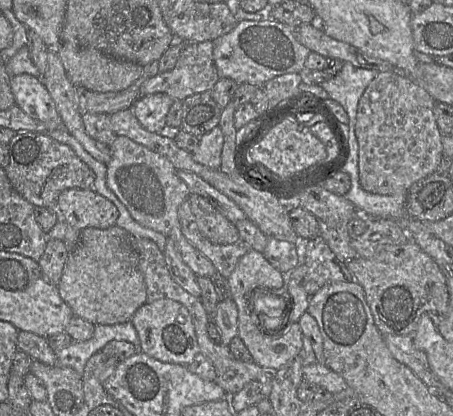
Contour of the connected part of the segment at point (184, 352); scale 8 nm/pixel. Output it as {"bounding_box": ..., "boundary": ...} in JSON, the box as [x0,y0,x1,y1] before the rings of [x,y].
{"bounding_box":[131,298,200,366],"boundary":[[[162,298],[146,302],[136,310],[131,322],[140,339],[140,351],[161,362],[187,366],[200,352],[192,317],[177,301]]]}

